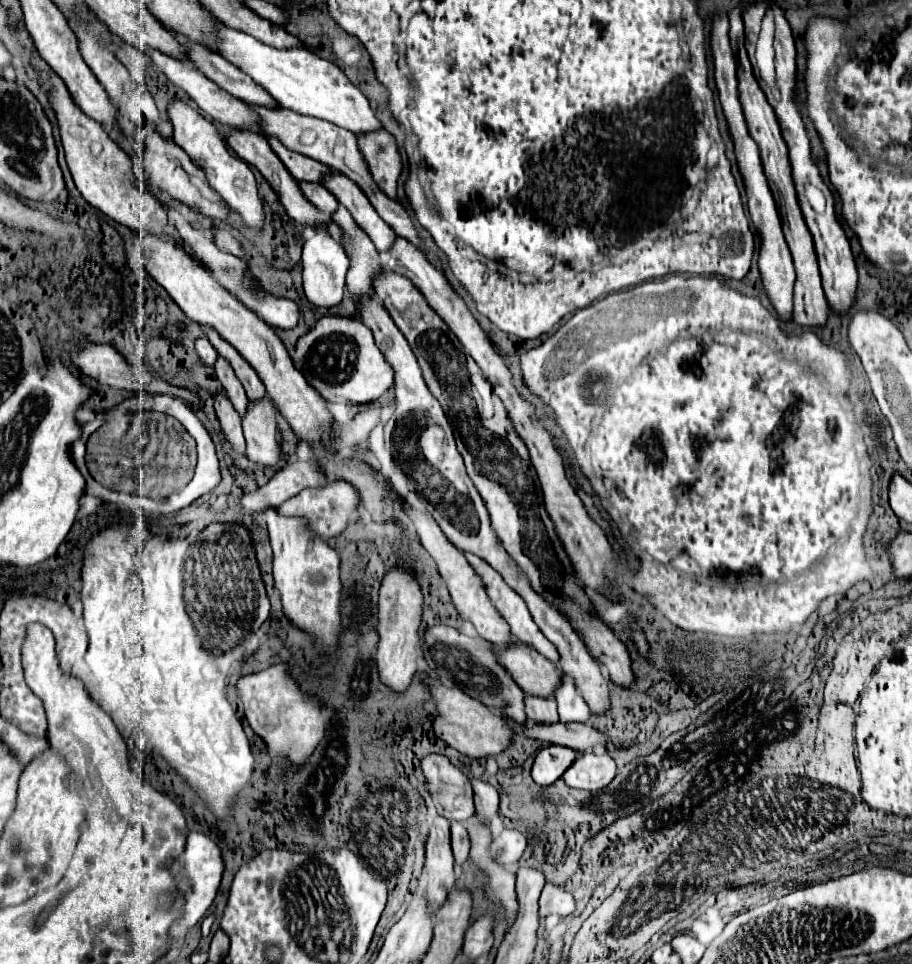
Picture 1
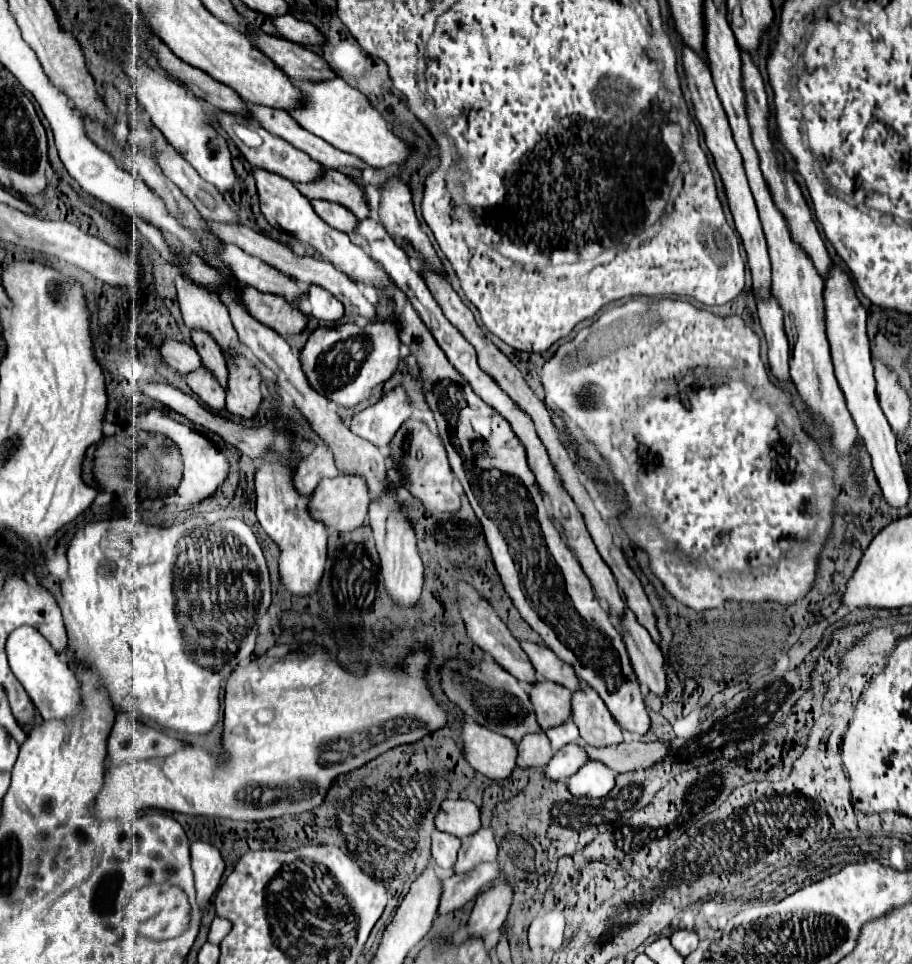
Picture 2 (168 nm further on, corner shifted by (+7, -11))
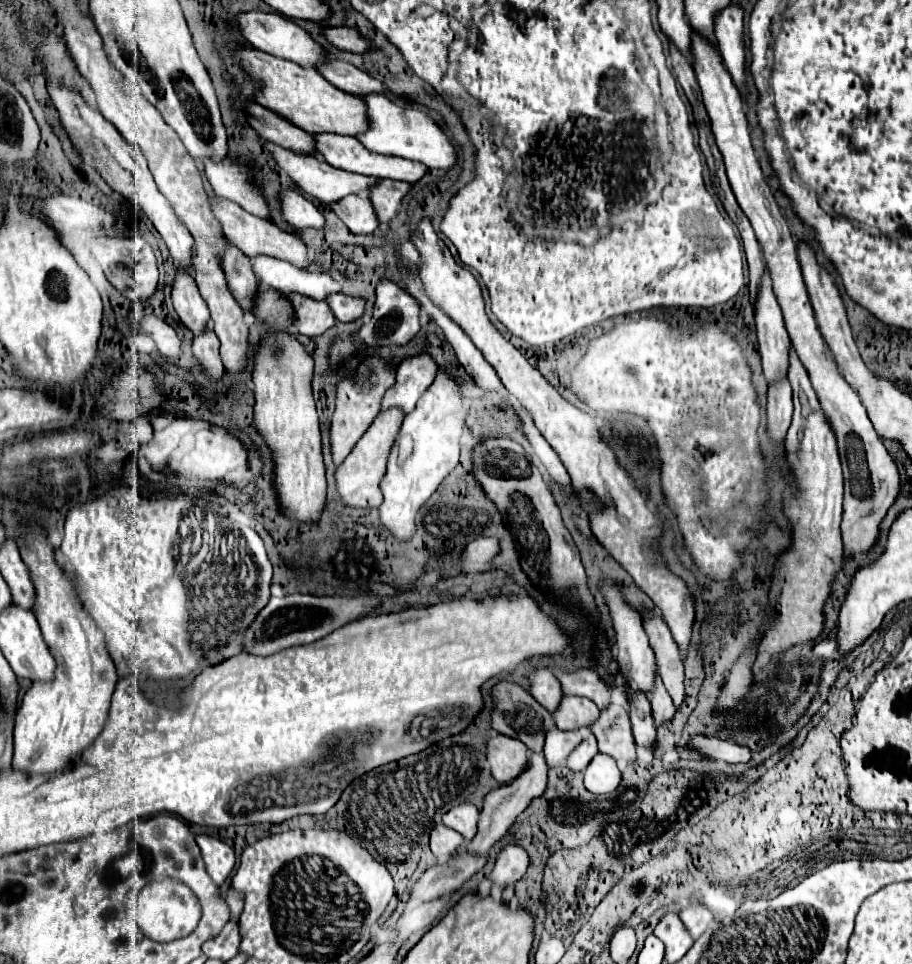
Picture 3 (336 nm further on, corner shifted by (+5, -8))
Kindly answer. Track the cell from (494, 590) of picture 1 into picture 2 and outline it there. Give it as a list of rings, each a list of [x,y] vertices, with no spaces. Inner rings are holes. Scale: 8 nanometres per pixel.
[[[520,642],[522,650],[530,656],[530,662],[536,668],[536,674],[544,680],[556,682],[560,686],[566,686],[568,690],[576,692],[580,690],[580,680],[570,664],[564,664],[550,648],[530,644],[530,642]]]

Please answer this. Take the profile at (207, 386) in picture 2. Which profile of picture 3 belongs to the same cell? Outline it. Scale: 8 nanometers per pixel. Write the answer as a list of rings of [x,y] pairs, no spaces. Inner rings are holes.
[[[210,331],[210,333],[202,333],[194,337],[192,343],[192,353],[194,359],[200,363],[202,371],[206,373],[208,379],[212,381],[220,381],[224,375],[224,367],[220,361],[220,353],[218,353],[218,337]]]

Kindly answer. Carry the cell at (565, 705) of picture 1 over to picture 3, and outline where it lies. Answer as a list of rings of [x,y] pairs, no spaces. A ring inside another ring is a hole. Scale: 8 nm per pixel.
[[[550,729],[546,733],[546,743],[544,743],[544,757],[550,767],[556,767],[564,763],[564,759],[570,755],[574,745],[582,741],[582,733],[576,731],[560,731],[560,729]]]

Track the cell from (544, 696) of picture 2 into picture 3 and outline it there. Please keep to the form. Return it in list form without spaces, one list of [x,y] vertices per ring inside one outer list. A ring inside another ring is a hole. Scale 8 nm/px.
[[[564,695],[558,709],[552,713],[554,725],[562,731],[572,731],[590,725],[590,721],[598,719],[600,709],[586,697]]]

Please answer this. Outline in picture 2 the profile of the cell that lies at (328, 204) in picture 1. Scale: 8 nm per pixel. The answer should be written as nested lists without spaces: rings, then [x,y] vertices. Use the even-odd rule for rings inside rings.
[[[312,200],[312,208],[314,212],[332,228],[340,230],[340,232],[354,232],[358,218],[344,206],[336,204],[336,202],[328,202],[328,200]]]

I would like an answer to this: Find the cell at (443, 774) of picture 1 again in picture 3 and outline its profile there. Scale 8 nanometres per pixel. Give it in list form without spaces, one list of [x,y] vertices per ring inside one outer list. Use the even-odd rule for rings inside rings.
[[[460,803],[444,815],[444,825],[458,831],[466,841],[472,841],[478,831],[480,811],[472,803]]]

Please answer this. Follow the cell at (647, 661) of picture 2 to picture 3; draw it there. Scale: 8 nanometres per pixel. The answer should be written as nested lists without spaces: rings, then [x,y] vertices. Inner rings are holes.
[[[656,677],[656,683],[654,683],[654,691],[650,693],[650,703],[652,703],[652,711],[654,711],[654,717],[656,717],[656,725],[660,725],[662,721],[668,721],[676,707],[674,707],[674,701],[670,697],[670,693],[664,689],[660,677]]]

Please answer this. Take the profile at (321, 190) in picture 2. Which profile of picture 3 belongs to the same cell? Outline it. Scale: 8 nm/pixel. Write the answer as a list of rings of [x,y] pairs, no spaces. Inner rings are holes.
[[[380,179],[374,187],[368,189],[366,197],[370,199],[380,223],[388,223],[394,217],[400,201],[408,193],[408,189],[410,189],[410,183],[394,181],[394,179]]]

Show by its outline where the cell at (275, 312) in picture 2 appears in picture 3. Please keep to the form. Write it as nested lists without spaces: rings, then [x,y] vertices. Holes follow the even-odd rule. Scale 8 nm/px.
[[[288,293],[288,303],[294,309],[294,327],[300,335],[322,335],[336,323],[336,317],[330,313],[330,307],[324,301],[314,301],[310,297],[302,297],[300,293]]]

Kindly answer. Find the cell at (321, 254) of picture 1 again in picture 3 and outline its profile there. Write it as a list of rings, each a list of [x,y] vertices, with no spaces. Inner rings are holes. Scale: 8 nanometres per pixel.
[[[344,293],[328,295],[326,303],[330,305],[330,309],[338,321],[354,321],[354,319],[362,317],[362,313],[364,313],[364,299],[350,297]]]

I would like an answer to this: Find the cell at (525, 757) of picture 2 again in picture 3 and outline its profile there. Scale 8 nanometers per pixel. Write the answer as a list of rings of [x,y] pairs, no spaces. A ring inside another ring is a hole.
[[[528,751],[528,763],[524,767],[524,771],[508,785],[492,791],[486,795],[484,799],[484,809],[480,813],[480,823],[478,823],[478,833],[476,837],[466,845],[466,849],[490,849],[514,823],[514,817],[518,817],[518,813],[522,813],[522,809],[538,795],[544,793],[546,789],[546,781],[548,781],[548,763],[544,759],[542,753],[534,753]]]

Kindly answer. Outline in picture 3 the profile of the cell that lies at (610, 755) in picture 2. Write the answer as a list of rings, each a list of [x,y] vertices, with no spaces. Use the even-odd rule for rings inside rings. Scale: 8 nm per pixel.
[[[692,735],[688,749],[708,759],[722,759],[726,763],[746,763],[752,759],[752,751],[742,745],[734,745],[710,735]]]

